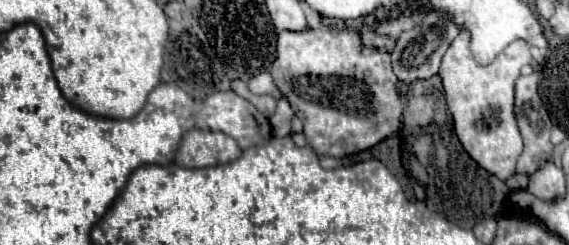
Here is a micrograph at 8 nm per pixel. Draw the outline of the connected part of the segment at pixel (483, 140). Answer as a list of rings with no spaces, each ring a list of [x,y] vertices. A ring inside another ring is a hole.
[[[461,30],[443,56],[439,74],[447,94],[447,106],[453,116],[455,134],[459,136],[459,142],[467,154],[481,168],[499,176],[499,180],[507,180],[515,174],[515,164],[523,150],[523,140],[519,136],[513,112],[513,84],[523,64],[531,62],[531,44],[527,40],[515,40],[503,52],[499,52],[491,64],[483,66],[473,58],[469,42],[471,34]]]

